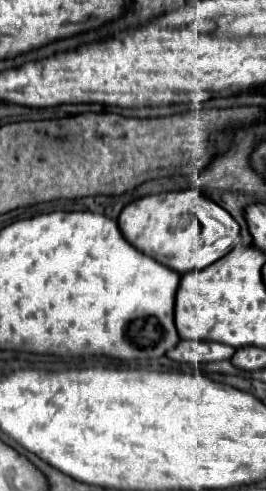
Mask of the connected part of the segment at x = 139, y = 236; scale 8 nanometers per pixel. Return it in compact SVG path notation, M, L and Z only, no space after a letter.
M199 189L169 191L135 199L121 211L117 221L121 233L135 249L177 273L205 269L211 265L217 255L217 249L213 249L217 239L227 237L231 241L239 241L237 221Z

